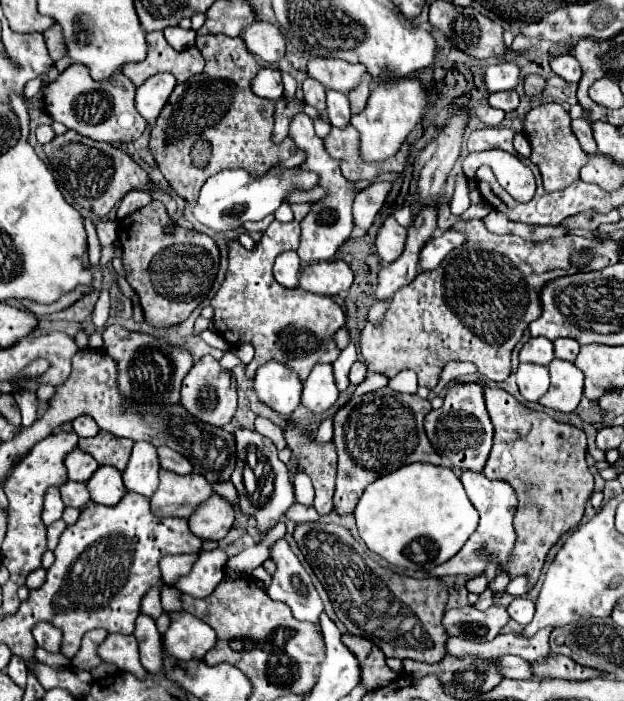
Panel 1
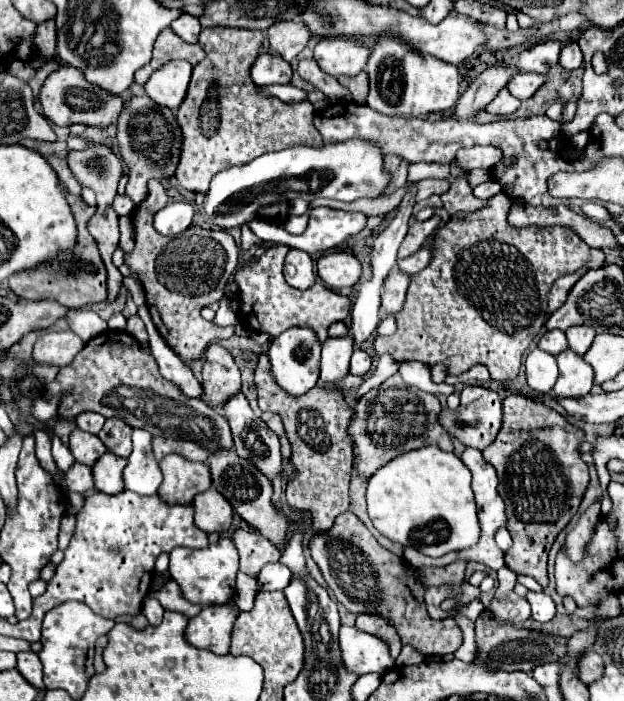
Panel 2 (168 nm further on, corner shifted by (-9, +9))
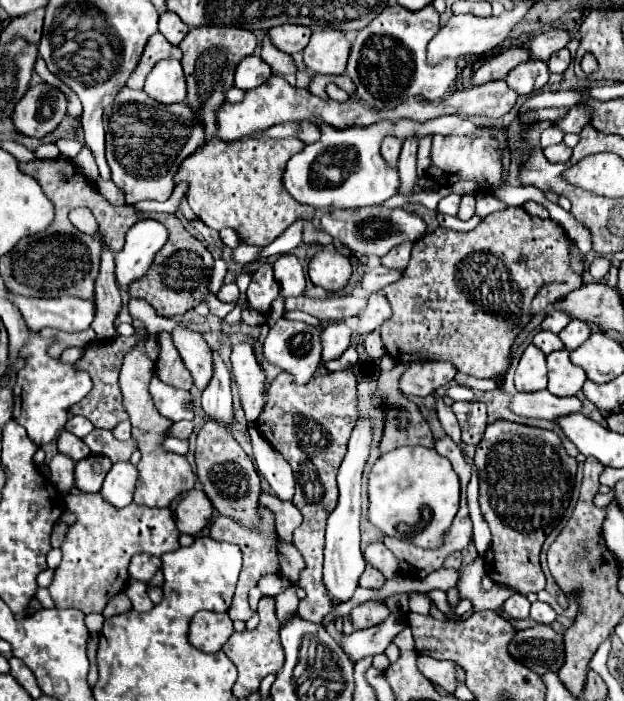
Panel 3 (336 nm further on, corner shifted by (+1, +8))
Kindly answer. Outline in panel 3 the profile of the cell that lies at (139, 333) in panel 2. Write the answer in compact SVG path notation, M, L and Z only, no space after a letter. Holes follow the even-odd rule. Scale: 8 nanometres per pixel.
M148 333L138 337L138 343L126 353L124 363L122 363L122 371L120 371L120 387L122 387L122 393L124 393L126 411L130 415L132 435L138 441L138 447L140 447L140 453L142 453L142 459L136 465L140 477L138 477L138 487L136 487L136 493L134 493L134 503L148 505L148 507L170 507L170 503L180 493L194 489L196 475L194 475L194 471L192 471L192 467L190 467L190 463L186 461L184 455L168 453L160 447L160 443L164 441L164 433L172 423L156 411L156 407L152 403L152 397L148 393L148 379L154 373L154 361L148 359L148 355L146 355L146 347L144 347L146 339L148 339Z

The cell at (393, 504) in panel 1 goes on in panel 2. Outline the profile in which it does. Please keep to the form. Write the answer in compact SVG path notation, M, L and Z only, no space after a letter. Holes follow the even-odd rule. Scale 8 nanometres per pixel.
M424 446L410 450L390 460L386 466L376 470L368 482L368 514L378 532L402 546L414 546L426 556L444 556L454 550L470 548L480 538L478 510L470 488L470 470L452 452L444 452L438 446Z

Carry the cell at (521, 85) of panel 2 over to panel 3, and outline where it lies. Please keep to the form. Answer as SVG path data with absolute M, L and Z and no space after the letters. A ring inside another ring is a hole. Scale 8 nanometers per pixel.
M526 61L520 67L514 67L506 77L508 87L512 87L518 95L530 95L536 89L542 89L548 83L548 67L546 63Z

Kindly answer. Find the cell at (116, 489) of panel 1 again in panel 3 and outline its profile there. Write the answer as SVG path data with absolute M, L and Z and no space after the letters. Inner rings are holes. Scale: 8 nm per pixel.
M90 455L76 463L76 487L82 493L96 493L102 487L106 473L110 471L112 461L102 455Z

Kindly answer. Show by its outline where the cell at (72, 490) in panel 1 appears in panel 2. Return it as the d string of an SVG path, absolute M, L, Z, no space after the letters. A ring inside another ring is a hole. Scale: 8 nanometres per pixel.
M74 462L68 472L66 472L66 488L68 492L78 492L78 494L86 494L94 488L94 478L92 478L92 470L88 466L82 466L80 462Z

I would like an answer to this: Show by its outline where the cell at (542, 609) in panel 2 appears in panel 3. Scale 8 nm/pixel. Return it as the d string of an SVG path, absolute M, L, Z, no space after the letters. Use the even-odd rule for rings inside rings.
M534 601L534 603L532 603L532 607L530 607L530 619L534 619L536 623L550 625L550 623L556 619L556 611L554 611L548 603Z

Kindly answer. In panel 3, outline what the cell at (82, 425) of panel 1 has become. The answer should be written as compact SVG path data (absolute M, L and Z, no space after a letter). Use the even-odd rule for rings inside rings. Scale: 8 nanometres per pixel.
M70 417L64 429L82 439L82 437L86 437L94 429L94 425L88 419L84 419L84 417Z

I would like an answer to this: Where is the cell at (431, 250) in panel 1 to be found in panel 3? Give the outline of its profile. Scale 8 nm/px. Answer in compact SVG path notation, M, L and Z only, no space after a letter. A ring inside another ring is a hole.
M371 256L366 262L366 273L364 277L360 279L360 287L366 289L366 291L380 291L384 289L386 285L398 281L402 277L402 269L390 269L390 267L384 267L381 264L380 258L377 256Z

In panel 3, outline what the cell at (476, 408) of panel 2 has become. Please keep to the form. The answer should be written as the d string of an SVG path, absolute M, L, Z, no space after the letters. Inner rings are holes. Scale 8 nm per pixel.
M466 401L452 405L454 415L458 417L462 429L462 441L478 445L486 429L486 403L484 401Z

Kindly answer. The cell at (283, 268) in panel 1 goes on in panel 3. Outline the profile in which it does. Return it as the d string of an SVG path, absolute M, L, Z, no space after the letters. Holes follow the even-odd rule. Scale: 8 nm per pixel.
M280 255L274 263L274 277L280 285L282 297L298 297L304 293L306 275L296 255Z

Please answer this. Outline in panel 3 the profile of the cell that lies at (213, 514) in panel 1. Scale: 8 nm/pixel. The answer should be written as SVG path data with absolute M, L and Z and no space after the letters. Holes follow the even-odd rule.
M192 489L186 491L184 495L178 495L172 507L174 507L176 525L180 533L186 535L198 535L208 525L214 511L210 499L202 489Z

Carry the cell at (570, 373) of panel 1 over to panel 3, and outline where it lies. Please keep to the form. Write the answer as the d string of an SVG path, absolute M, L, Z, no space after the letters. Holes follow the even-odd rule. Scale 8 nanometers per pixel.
M566 349L550 353L546 361L548 361L548 391L552 395L568 397L576 395L582 389L586 373L570 361Z

